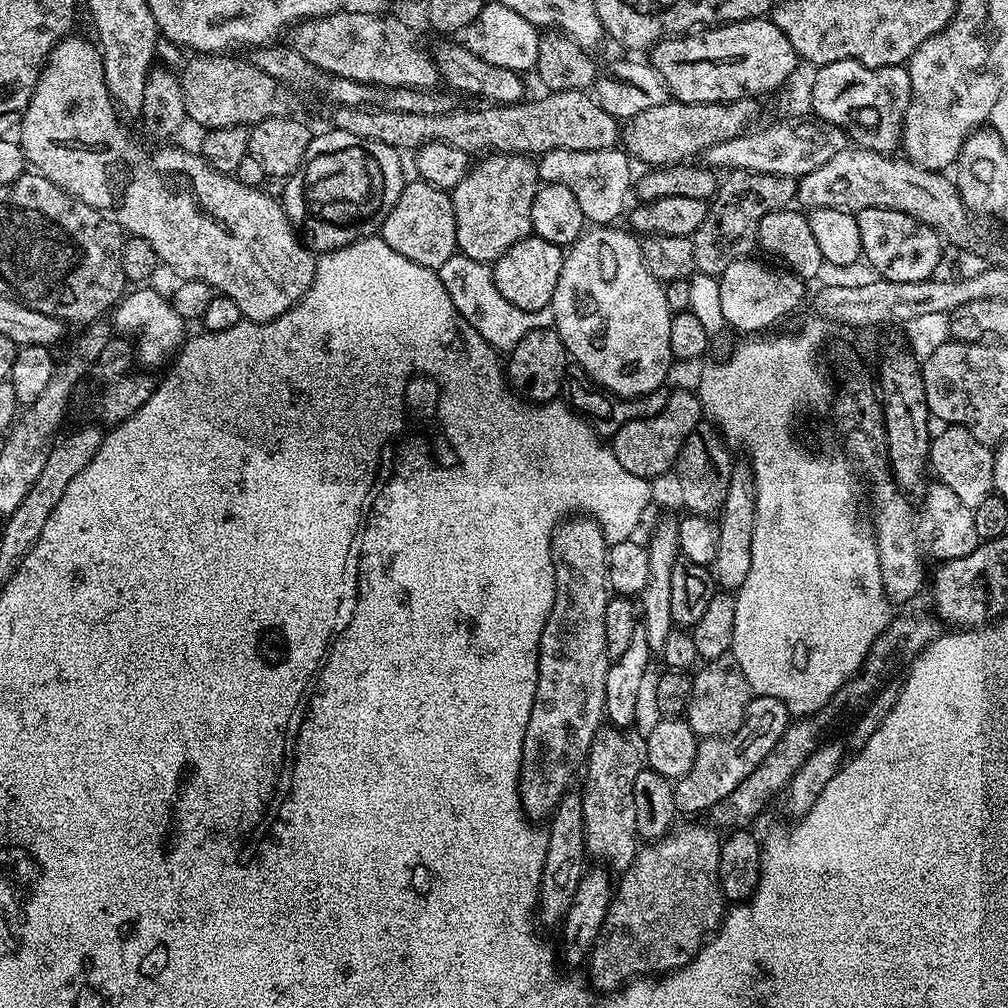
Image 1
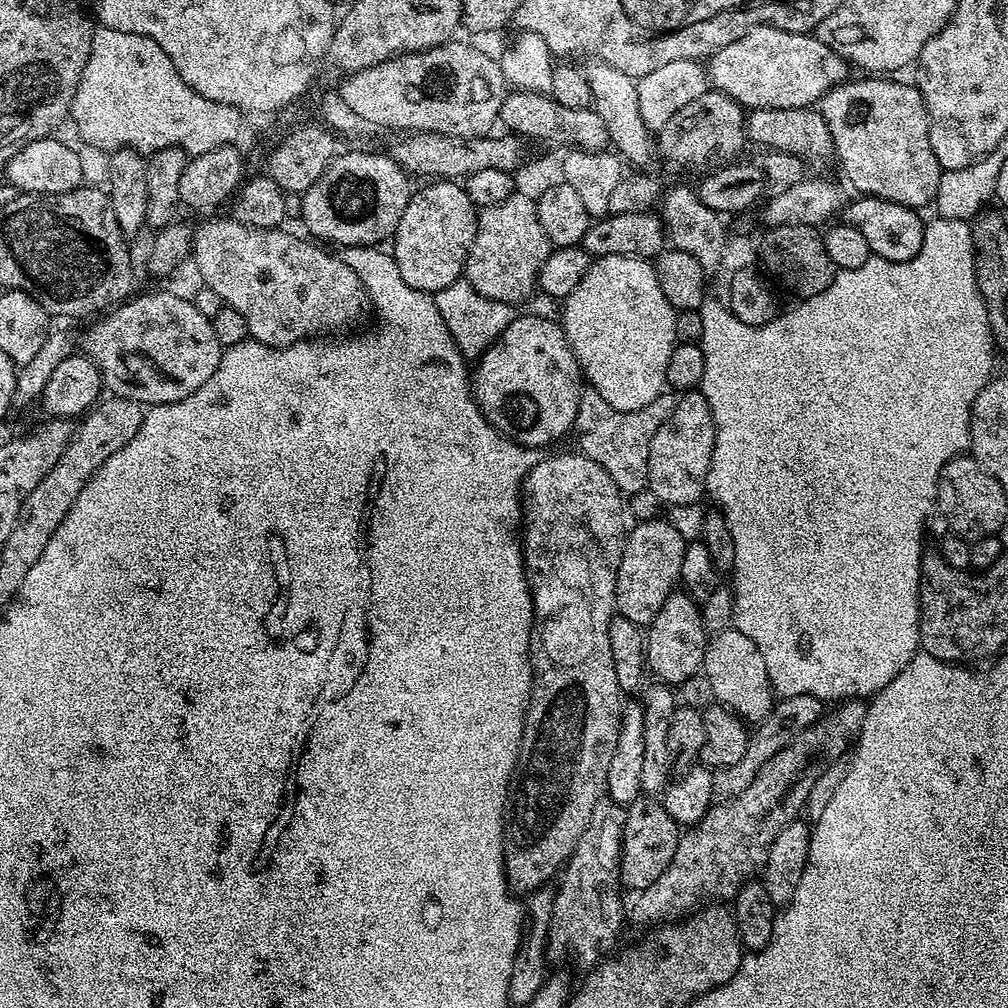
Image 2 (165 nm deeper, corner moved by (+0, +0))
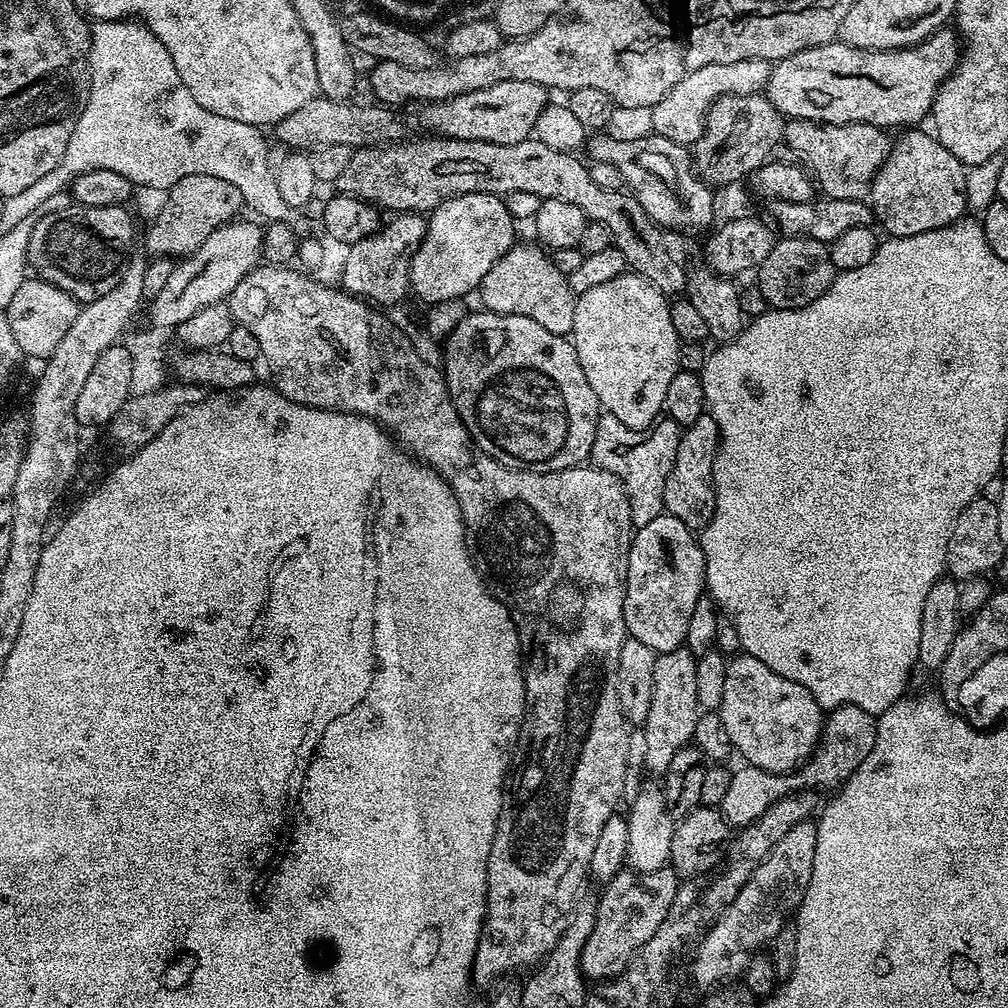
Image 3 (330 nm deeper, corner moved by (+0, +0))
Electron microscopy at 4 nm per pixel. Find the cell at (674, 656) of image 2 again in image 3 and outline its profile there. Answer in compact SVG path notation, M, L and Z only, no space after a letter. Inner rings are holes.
M686 646L661 652L654 666L654 690L650 698L650 710L642 725L644 731L644 764L652 772L667 773L670 762L678 750L693 743L692 735L696 719L702 711L698 702L698 690L694 683L696 657Z

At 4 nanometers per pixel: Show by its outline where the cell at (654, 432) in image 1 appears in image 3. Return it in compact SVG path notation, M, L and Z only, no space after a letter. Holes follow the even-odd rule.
M710 414L700 416L698 422L687 425L680 433L678 454L664 487L664 512L681 520L687 528L701 530L712 520L716 509L712 471L719 448L720 427Z

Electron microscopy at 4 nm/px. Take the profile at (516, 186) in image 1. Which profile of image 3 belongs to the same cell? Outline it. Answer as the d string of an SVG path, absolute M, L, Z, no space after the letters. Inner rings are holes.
M513 243L512 249L494 262L482 278L478 297L485 309L507 316L525 316L538 326L546 326L559 336L568 336L574 326L576 296L570 290L568 277L554 266L551 255L539 243Z

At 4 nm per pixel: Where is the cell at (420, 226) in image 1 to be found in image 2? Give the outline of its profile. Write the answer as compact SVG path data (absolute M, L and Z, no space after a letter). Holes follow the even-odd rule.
M437 179L425 184L428 185L421 192L413 191L406 210L402 210L396 235L390 240L390 251L406 286L435 294L463 277L464 263L476 233L478 205L470 198L467 187L459 183Z

